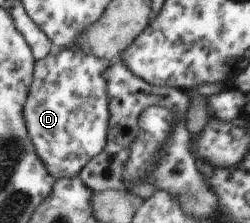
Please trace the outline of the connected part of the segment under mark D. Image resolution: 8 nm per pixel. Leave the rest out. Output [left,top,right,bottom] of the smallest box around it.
[25,47,110,179]

